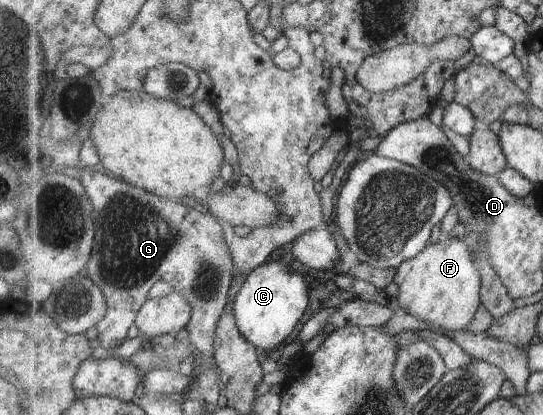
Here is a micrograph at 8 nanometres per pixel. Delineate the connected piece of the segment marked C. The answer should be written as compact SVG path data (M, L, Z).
M278 262L264 263L249 275L235 296L235 318L245 338L264 354L273 350L273 356L284 341L294 333L294 327L304 317L310 299L308 285L302 275L292 273L290 265Z

